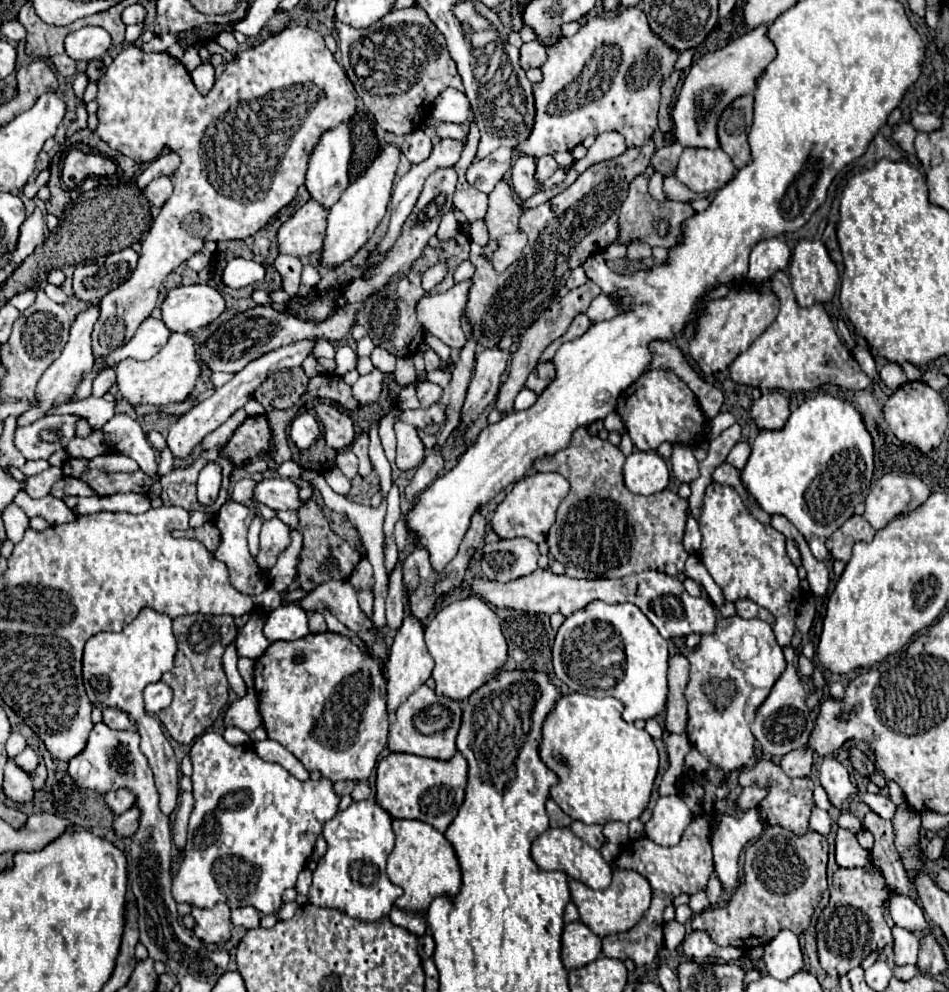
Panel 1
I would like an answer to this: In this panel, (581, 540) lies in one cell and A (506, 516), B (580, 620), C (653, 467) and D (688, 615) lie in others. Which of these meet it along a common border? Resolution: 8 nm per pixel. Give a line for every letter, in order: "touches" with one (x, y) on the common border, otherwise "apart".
A: touches (562, 500)
B: apart
C: touches (636, 492)
D: touches (620, 576)

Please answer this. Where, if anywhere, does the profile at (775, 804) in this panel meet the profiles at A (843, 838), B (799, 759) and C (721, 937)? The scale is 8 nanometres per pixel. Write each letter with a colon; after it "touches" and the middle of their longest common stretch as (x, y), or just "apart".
A: apart
B: touches (792, 776)
C: touches (787, 828)

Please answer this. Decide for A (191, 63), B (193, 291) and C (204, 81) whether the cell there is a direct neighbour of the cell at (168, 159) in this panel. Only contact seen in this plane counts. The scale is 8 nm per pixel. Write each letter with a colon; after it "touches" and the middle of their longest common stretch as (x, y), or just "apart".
A: apart
B: apart
C: apart

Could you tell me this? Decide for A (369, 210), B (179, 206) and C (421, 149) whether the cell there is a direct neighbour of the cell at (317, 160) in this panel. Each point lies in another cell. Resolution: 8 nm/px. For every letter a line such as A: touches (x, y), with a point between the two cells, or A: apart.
A: touches (341, 193)
B: touches (317, 144)
C: apart

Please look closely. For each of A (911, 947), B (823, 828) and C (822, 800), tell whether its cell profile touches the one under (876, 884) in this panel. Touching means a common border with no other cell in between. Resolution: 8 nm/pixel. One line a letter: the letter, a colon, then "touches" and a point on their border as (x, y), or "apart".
A: touches (892, 937)
B: apart
C: apart

